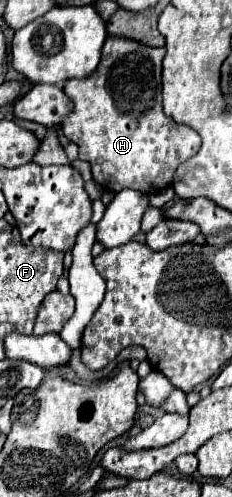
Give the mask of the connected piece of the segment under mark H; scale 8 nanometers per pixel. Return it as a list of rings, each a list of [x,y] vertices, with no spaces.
[[[107,37],[95,73],[87,79],[69,79],[63,87],[73,101],[73,111],[65,115],[61,133],[79,145],[79,159],[91,163],[93,181],[105,191],[117,193],[125,187],[149,195],[161,191],[171,185],[175,169],[201,147],[199,135],[191,127],[175,123],[161,107],[163,55],[163,47]]]

